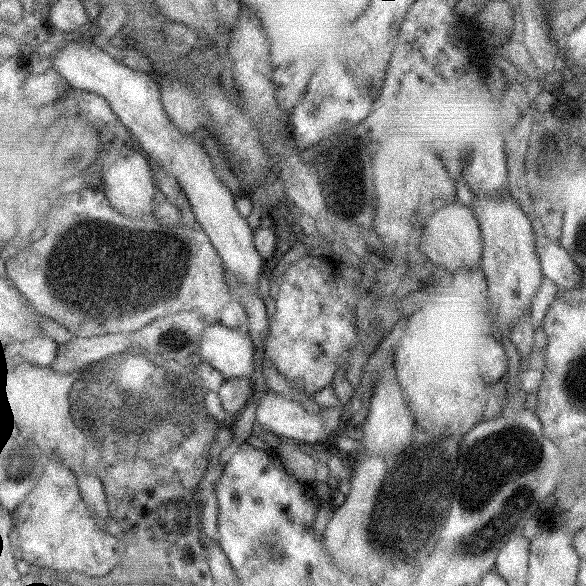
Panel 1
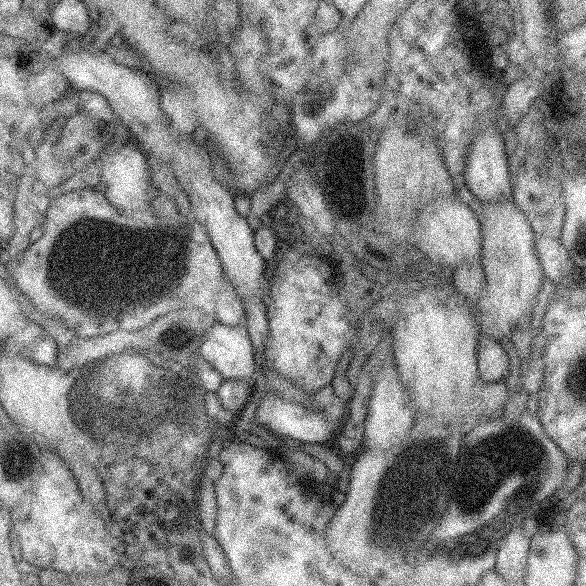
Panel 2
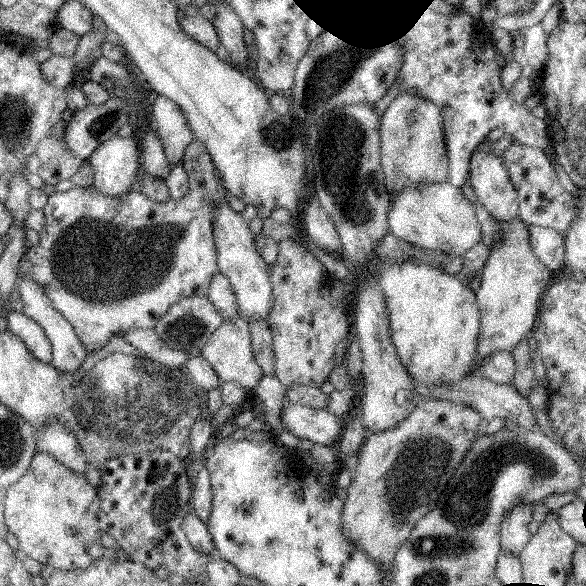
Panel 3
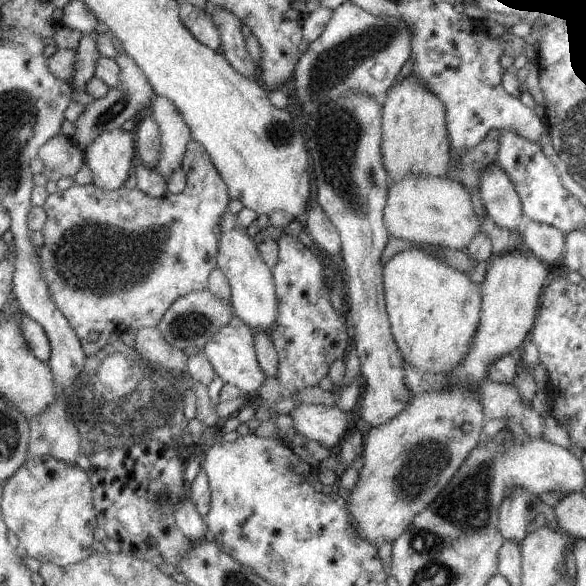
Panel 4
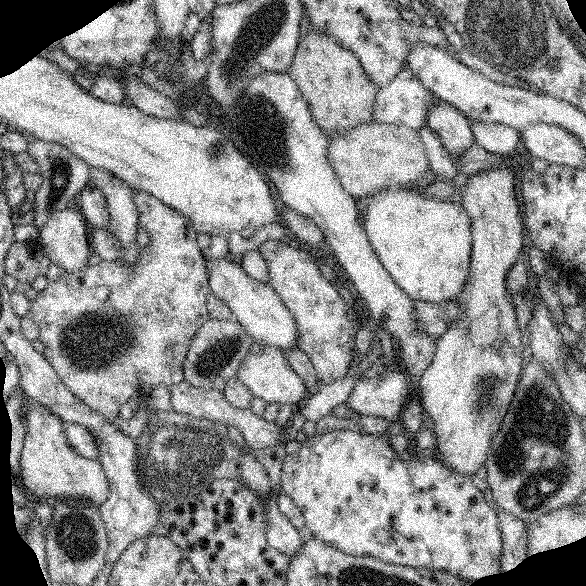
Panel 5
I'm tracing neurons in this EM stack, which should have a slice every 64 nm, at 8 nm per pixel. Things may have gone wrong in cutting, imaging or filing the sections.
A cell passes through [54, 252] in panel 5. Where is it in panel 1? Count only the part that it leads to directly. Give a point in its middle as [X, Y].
[131, 183]

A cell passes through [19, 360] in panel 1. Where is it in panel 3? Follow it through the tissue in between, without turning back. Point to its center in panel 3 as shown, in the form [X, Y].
[34, 337]

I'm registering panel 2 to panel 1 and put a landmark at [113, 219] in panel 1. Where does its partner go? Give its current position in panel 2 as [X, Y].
[113, 219]

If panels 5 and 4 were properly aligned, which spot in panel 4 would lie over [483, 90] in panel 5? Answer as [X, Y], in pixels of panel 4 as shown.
[550, 186]

